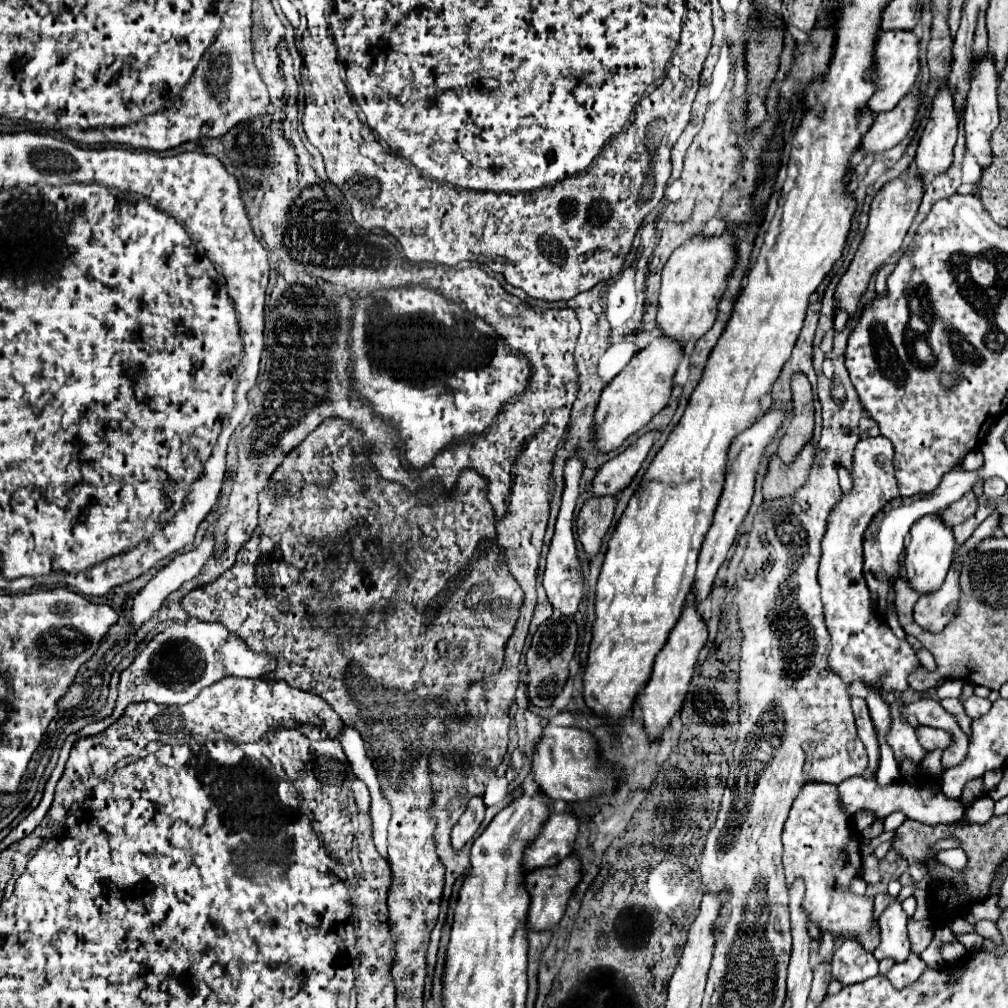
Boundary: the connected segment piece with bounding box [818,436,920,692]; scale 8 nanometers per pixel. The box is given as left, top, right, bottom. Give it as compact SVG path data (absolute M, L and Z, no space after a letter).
M884 436L862 438L854 450L854 488L848 496L832 508L828 518L828 530L822 538L822 560L818 568L818 582L822 588L822 602L826 614L826 626L832 636L830 640L830 668L838 672L844 682L878 682L884 674L882 690L904 692L908 688L908 676L920 668L920 660L906 640L898 640L890 626L878 622L870 608L870 592L862 572L862 540L870 520L900 494L896 488L892 442Z

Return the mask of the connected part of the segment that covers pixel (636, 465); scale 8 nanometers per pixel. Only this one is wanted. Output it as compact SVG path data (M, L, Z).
M658 430L646 432L634 444L630 444L622 454L614 456L606 464L602 464L592 480L590 494L594 494L594 496L616 494L618 490L626 488L630 484L630 480L636 476L636 472L640 470L656 436L658 436Z

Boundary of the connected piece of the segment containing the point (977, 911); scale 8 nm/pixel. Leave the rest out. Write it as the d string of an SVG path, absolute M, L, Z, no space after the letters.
M990 896L988 900L984 900L984 902L980 902L980 904L976 904L976 906L972 906L972 908L968 908L968 912L964 912L964 920L968 920L968 922L978 922L978 920L982 920L982 918L988 918L988 920L998 920L1000 918L1000 914L1004 912L1002 908L1000 908L1000 904L998 904L998 896Z

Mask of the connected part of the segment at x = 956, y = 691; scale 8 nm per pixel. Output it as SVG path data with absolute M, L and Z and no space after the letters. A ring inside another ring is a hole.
M946 680L940 688L938 688L938 698L958 698L962 692L964 682L962 680Z

